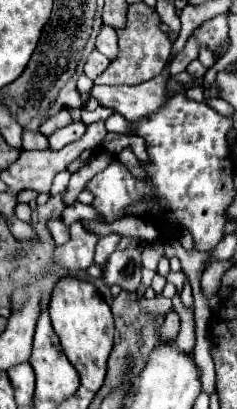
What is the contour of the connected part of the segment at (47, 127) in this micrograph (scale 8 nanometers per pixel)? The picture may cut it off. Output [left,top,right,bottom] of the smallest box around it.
[40,110,72,136]

